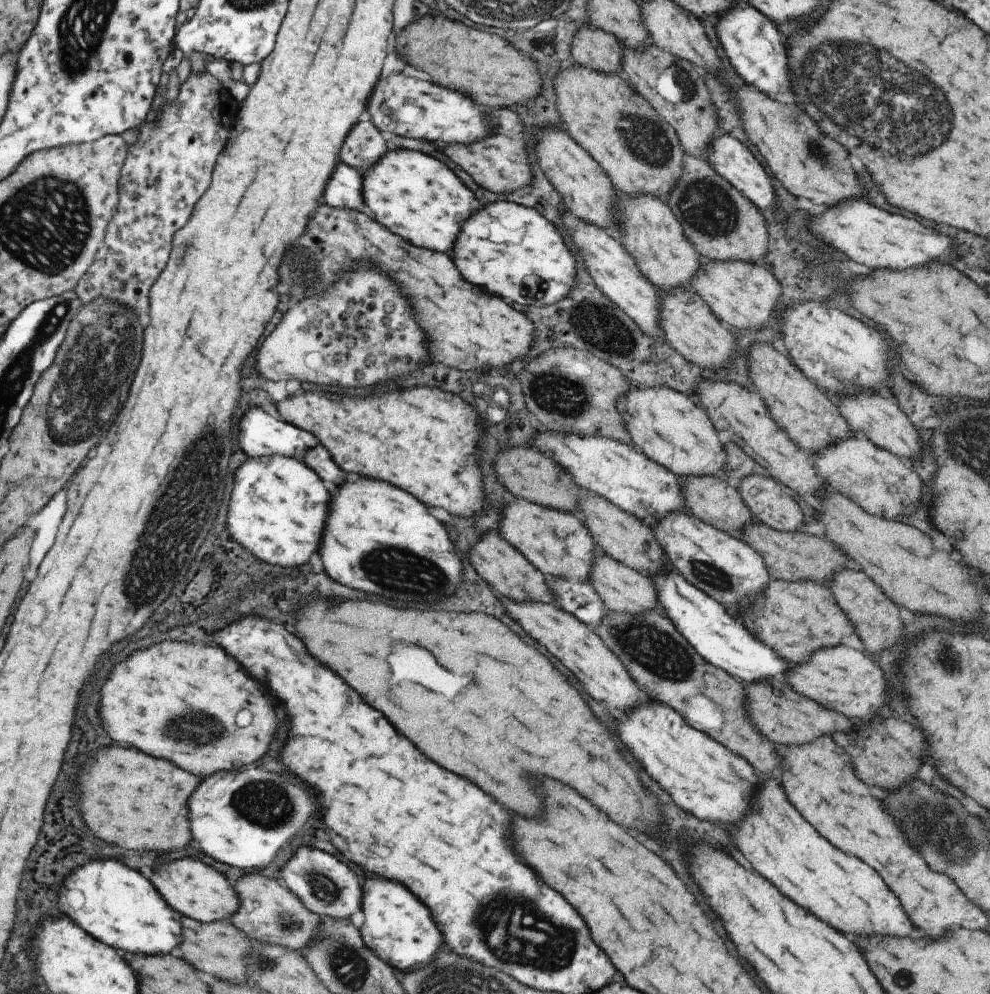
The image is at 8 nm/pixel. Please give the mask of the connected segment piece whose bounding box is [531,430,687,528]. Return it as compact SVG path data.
M535 430L531 447L539 450L541 454L547 452L549 458L555 464L558 464L563 471L570 474L573 482L576 483L581 491L601 495L620 509L637 517L641 523L645 523L649 528L652 528L669 511L687 511L684 506L684 498L682 497L677 477L661 465L650 461L641 451L633 448L631 444L602 436L588 437L575 433L565 434L549 431L539 433Z

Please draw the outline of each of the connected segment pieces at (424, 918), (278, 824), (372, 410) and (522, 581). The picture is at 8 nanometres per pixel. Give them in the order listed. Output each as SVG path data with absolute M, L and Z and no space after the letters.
M367 878L362 879L361 884L360 911L364 920L358 931L365 946L395 968L396 972L425 966L441 949L441 934L431 922L429 910L399 882Z
M259 766L243 772L215 772L189 794L191 842L207 856L237 868L263 868L315 814L317 804L293 774L271 774Z
M403 388L403 390L383 390L369 396L327 396L319 390L299 392L274 403L277 414L285 422L312 434L321 446L329 452L333 462L345 470L359 476L369 476L375 480L389 482L397 488L405 488L413 498L423 504L439 506L451 515L470 517L482 511L485 498L482 491L482 474L477 468L475 452L480 457L481 418L462 398L449 391L437 388Z
M483 533L468 550L469 564L491 588L514 601L553 602L546 588L544 576L518 550L497 533Z

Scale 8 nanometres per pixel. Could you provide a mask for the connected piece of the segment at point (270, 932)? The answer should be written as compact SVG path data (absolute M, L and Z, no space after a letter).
M256 872L240 876L232 889L236 892L239 904L237 910L227 920L237 930L246 934L249 940L279 945L294 951L303 949L309 941L312 941L321 917L307 910L281 883Z

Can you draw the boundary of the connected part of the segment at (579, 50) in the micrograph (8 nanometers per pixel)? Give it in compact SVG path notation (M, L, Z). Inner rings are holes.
M590 25L580 26L572 34L570 53L574 64L591 67L602 73L622 75L620 66L621 44L612 34Z

